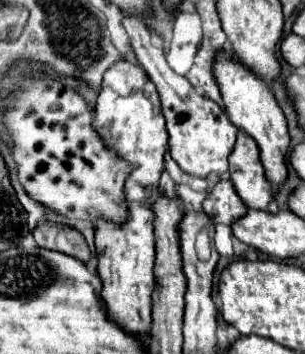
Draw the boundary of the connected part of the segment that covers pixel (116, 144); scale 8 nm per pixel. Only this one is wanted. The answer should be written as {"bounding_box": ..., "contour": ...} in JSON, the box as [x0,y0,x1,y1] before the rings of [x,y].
{"bounding_box":[93,61,167,335],"contour":[[[129,61],[115,63],[103,77],[101,93],[97,97],[93,129],[103,143],[117,151],[121,159],[133,165],[125,181],[127,219],[113,223],[107,219],[95,221],[95,247],[97,247],[97,273],[103,281],[101,297],[107,303],[109,317],[121,323],[123,329],[147,335],[151,331],[151,291],[155,285],[155,237],[153,237],[153,203],[161,197],[159,179],[163,173],[163,155],[167,151],[167,129],[159,103],[159,95],[149,81],[147,73]]]}

